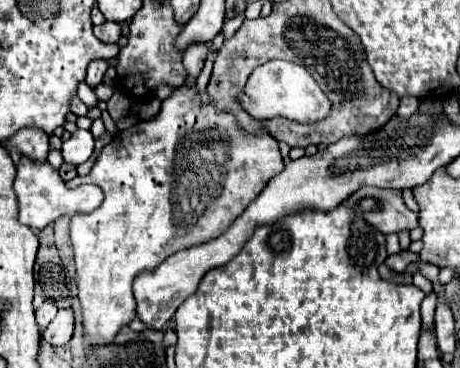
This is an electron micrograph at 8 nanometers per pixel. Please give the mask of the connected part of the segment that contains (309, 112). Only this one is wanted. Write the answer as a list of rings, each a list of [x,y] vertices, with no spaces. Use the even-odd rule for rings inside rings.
[[[272,59],[256,67],[240,93],[240,103],[254,119],[272,119],[284,117],[299,123],[318,123],[330,111],[330,99],[314,81],[314,77],[298,63]]]

